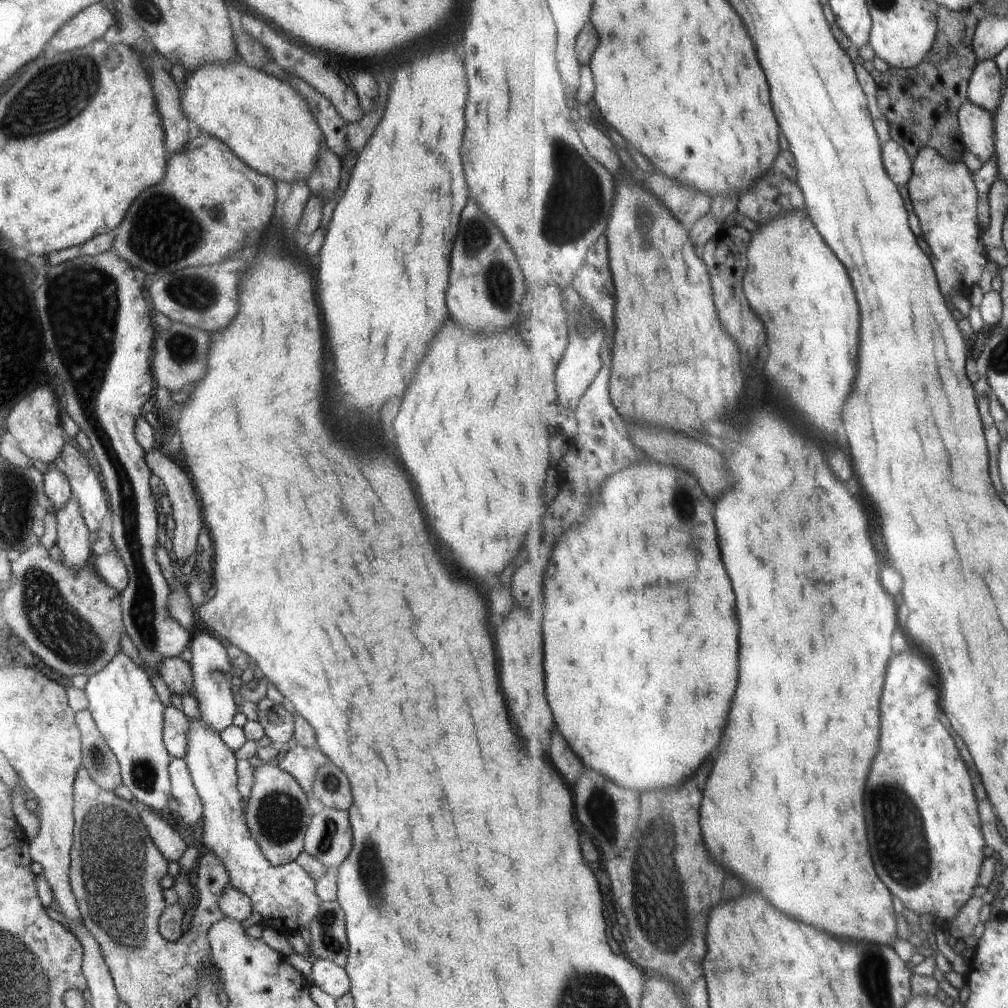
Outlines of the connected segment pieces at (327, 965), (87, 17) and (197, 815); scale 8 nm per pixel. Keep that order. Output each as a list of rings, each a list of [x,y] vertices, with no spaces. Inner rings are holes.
[[[318,959],[311,965],[311,985],[338,999],[351,990],[351,982],[346,972],[325,959]]]
[[[101,2],[92,4],[68,20],[49,44],[62,53],[84,48],[101,39],[118,21],[118,16],[113,16]]]
[[[172,759],[168,766],[170,795],[178,802],[178,816],[190,829],[203,822],[203,805],[190,772],[182,759]]]

